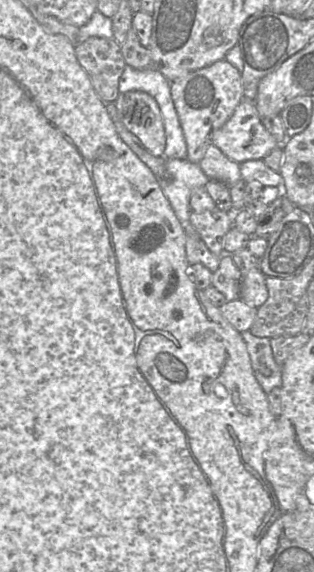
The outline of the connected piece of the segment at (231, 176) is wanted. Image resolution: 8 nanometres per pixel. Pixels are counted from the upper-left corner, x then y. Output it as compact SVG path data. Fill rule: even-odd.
M214 145L208 147L198 164L210 181L231 186L241 180L240 163L229 159Z

